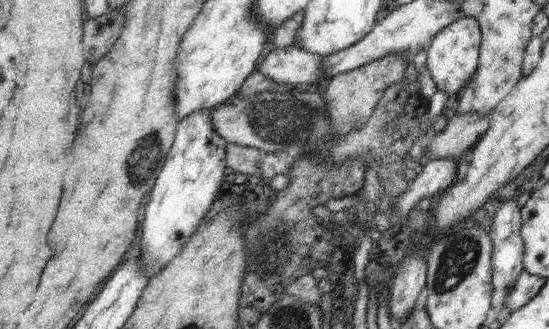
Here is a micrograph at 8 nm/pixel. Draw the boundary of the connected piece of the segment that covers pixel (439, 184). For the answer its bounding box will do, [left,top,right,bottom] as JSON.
[396,157,457,221]

